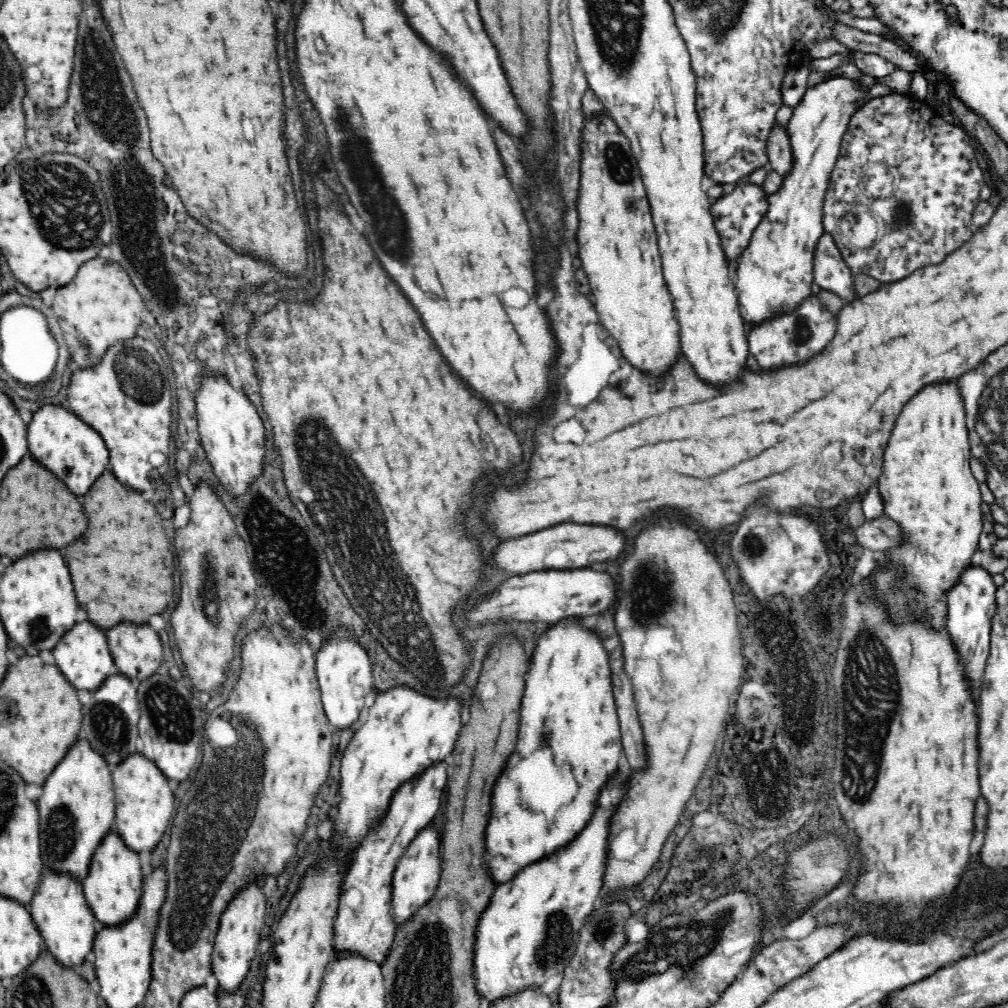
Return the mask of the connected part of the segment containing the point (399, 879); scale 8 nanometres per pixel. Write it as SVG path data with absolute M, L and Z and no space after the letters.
M428 825L416 835L415 840L398 860L392 878L392 912L390 912L397 924L396 928L410 922L415 912L435 895L441 874L441 844L442 838L438 835L438 829L434 825Z

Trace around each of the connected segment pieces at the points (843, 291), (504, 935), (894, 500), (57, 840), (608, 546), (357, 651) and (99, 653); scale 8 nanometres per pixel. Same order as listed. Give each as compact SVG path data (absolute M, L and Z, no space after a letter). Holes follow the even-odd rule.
M825 232L815 250L813 280L816 290L826 289L836 293L844 302L854 301L858 295L853 289L852 275L834 237Z
M616 771L598 796L598 806L586 828L550 857L523 868L512 880L496 887L482 912L474 940L474 985L490 1004L526 987L540 987L550 976L562 974L570 962L579 932L592 914L602 890L610 820L623 802L628 776Z
M957 380L926 384L926 388L912 396L896 419L883 454L882 474L876 482L885 514L897 521L905 538L903 543L877 553L874 578L870 579L874 580L878 600L890 608L890 618L896 624L902 624L906 616L921 616L921 620L936 632L946 630L948 607L944 594L958 583L960 574L977 559L978 537L982 534L982 499L979 482L969 465L971 458L966 411ZM906 584L917 588L917 594L903 590L898 594L898 586Z
M78 738L43 786L44 794L36 802L40 810L42 863L49 870L70 872L74 880L85 879L98 846L115 822L114 784L108 763L86 739Z
M560 524L548 530L530 534L530 536L502 542L492 554L492 564L508 572L509 576L535 571L573 570L588 567L588 564L592 562L615 559L620 552L624 552L626 541L622 532L618 530L618 528L597 524Z
M344 626L328 637L315 654L315 669L320 687L322 704L333 729L358 724L364 716L366 696L372 692L372 664L366 650L354 640L354 634Z
M90 620L74 624L74 628L70 628L70 632L66 632L66 636L62 636L62 640L56 644L52 654L56 658L56 666L76 690L84 688L93 692L106 678L112 674L118 674L118 667L114 668L114 660L108 650L106 634L98 626L94 626Z

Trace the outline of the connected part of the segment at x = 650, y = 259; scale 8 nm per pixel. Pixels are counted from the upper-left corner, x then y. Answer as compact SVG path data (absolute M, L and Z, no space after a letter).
M609 113L585 120L581 142L581 175L577 196L579 257L587 274L600 323L620 346L629 364L648 375L661 377L680 358L680 326L669 293L657 243L657 232L641 172L627 136Z

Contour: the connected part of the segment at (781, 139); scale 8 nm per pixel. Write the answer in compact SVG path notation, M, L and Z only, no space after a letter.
M775 121L767 140L768 167L784 176L793 165L793 154L786 126Z

